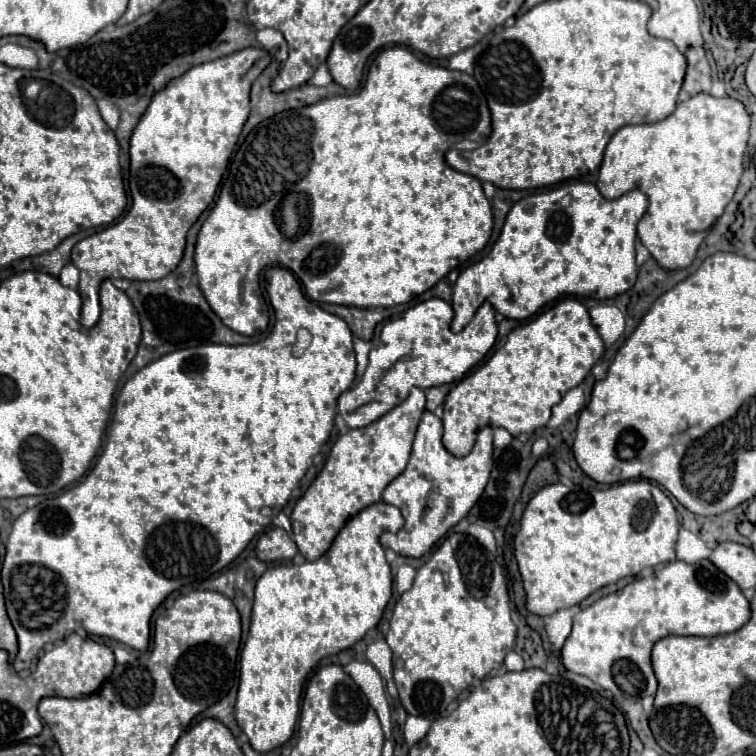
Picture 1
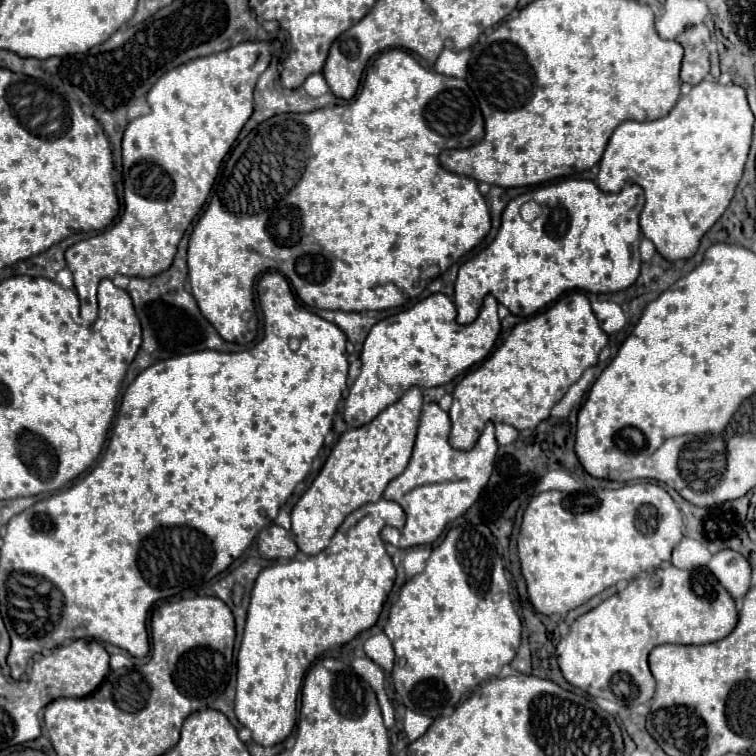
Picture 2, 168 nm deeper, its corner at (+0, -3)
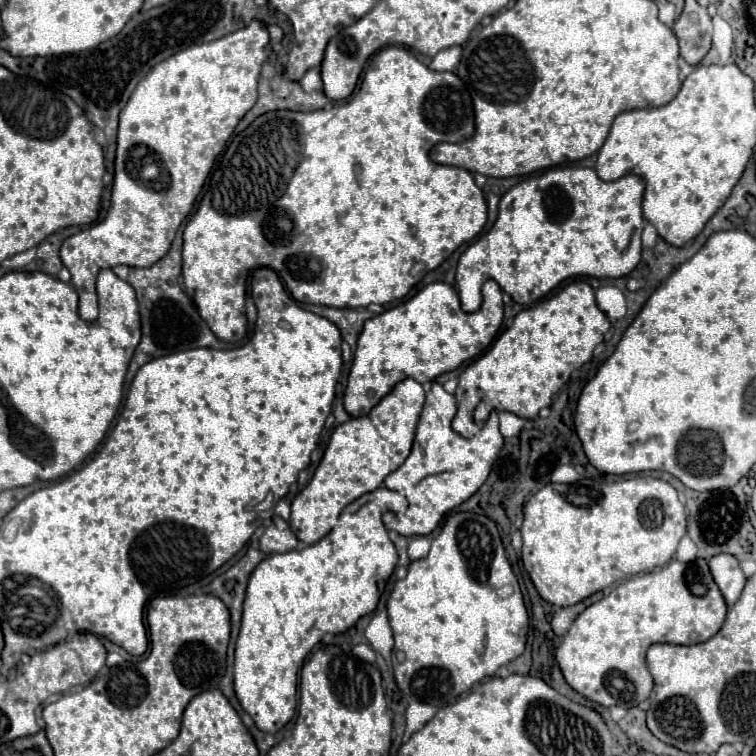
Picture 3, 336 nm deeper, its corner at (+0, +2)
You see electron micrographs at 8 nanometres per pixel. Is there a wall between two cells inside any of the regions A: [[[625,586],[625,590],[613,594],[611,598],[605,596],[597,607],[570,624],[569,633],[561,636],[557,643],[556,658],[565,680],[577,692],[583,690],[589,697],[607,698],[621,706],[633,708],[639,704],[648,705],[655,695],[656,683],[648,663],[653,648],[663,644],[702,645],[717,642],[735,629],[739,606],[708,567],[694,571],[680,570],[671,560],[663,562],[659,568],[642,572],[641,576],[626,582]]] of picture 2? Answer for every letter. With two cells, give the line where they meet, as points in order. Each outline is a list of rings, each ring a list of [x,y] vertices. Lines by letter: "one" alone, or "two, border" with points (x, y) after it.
A: one

